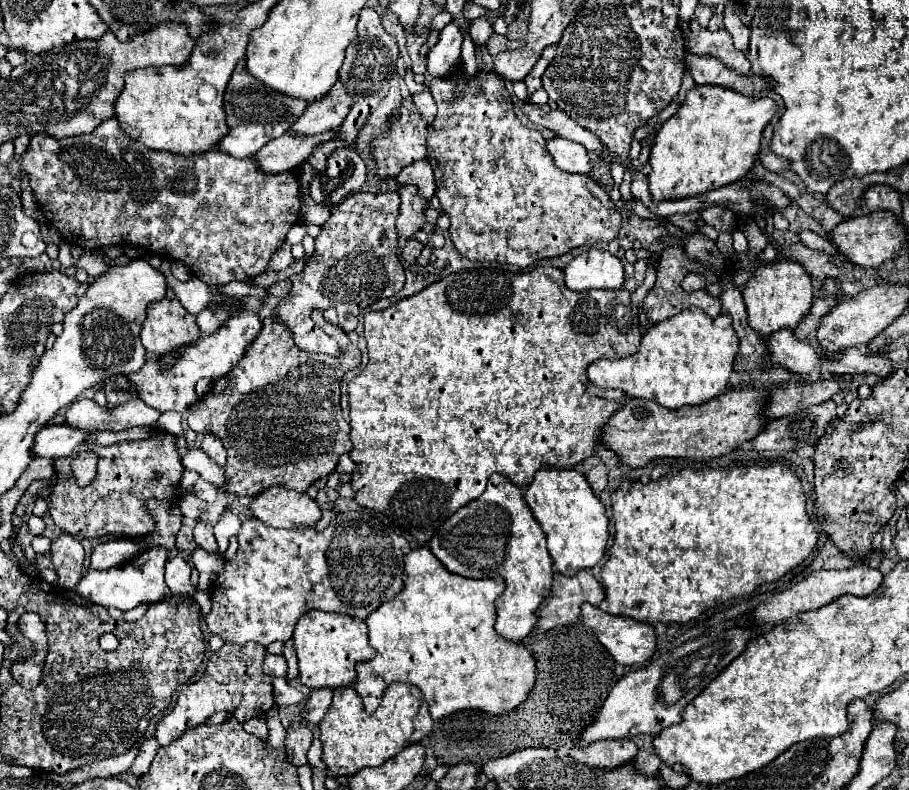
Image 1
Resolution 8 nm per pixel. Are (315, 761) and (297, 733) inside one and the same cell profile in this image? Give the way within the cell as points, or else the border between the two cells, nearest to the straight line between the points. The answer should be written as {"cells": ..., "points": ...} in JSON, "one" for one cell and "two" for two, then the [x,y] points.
{"cells":"two","points":[[309,765],[307,753],[313,742],[313,739]]}

